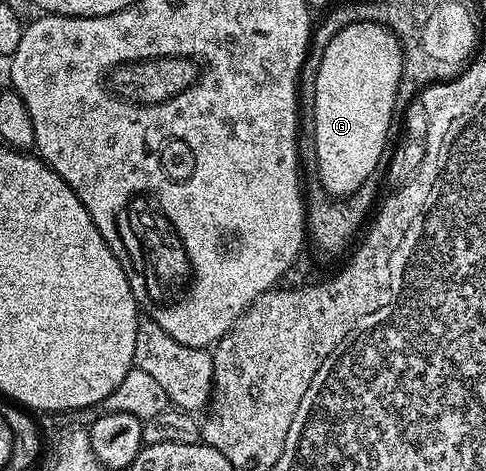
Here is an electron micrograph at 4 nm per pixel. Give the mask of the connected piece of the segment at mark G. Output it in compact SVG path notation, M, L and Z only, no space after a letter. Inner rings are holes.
M377 21L347 25L330 39L321 55L316 94L310 102L312 133L316 136L316 169L324 184L321 186L333 198L344 199L347 193L363 190L364 180L379 165L381 168L384 144L390 141L388 128L397 112L396 92L403 62L400 42L391 29Z

